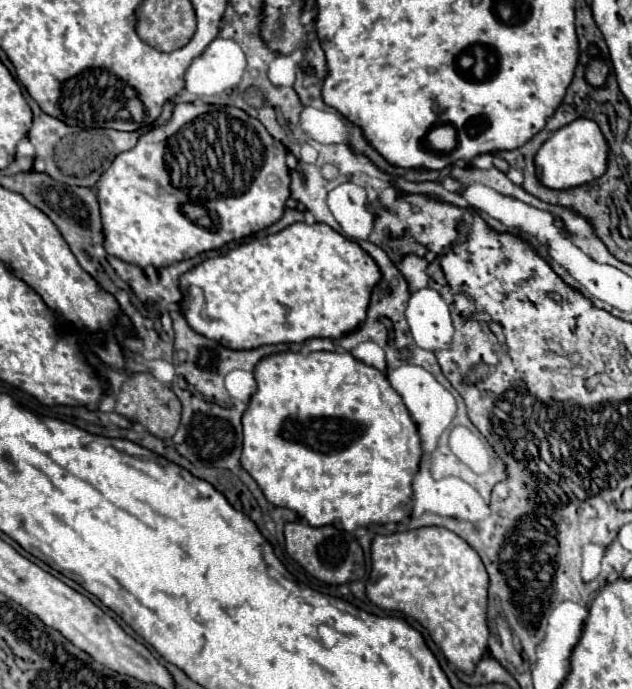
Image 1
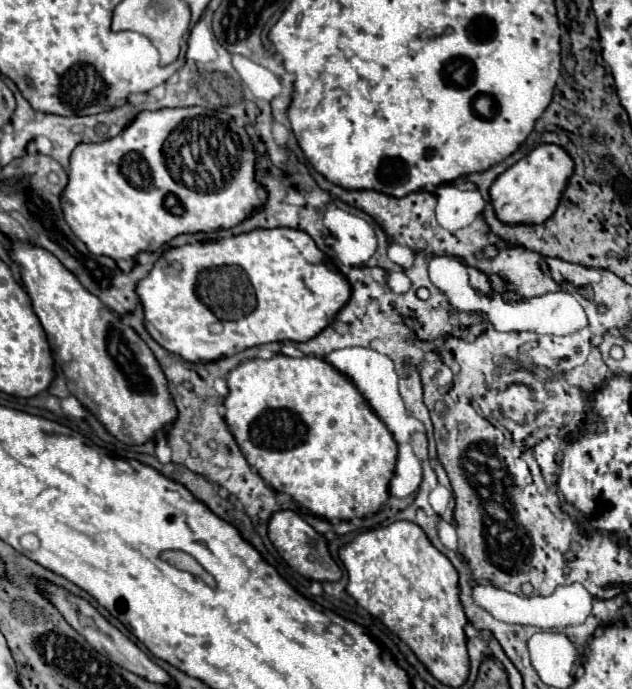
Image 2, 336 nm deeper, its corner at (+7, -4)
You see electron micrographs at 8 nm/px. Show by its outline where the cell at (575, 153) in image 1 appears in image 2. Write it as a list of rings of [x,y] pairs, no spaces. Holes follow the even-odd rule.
[[[542,144],[534,148],[528,156],[524,156],[514,166],[510,166],[504,174],[500,174],[496,182],[492,182],[490,198],[494,204],[496,218],[500,218],[500,222],[504,224],[546,222],[554,214],[572,170],[574,170],[574,162],[560,146]]]

